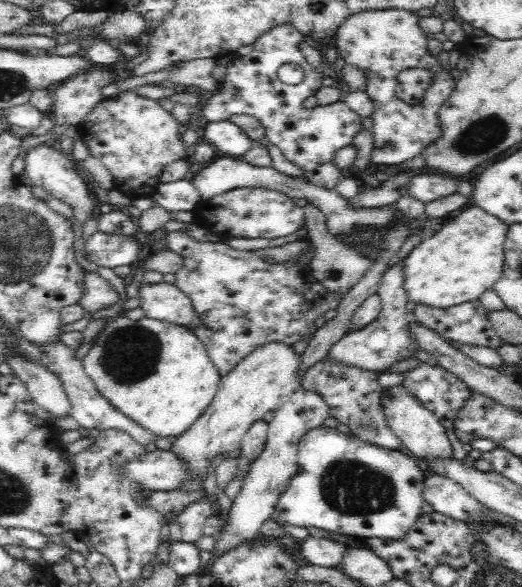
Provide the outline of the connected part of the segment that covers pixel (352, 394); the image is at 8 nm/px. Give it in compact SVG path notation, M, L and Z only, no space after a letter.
M326 357L304 373L301 387L319 393L328 404L330 415L338 423L348 425L351 435L382 449L403 449L400 438L394 435L384 418L382 400L380 400L384 388L378 383L377 377L376 372L359 371L348 365L336 364Z

